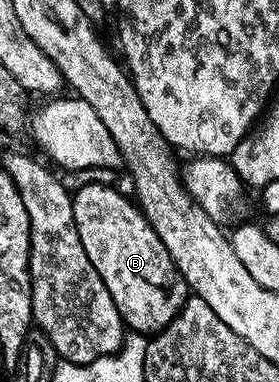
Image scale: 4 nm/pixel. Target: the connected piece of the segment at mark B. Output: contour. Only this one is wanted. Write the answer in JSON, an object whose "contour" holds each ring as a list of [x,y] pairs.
{"contour":[[[85,184],[78,192],[72,193],[72,198],[73,217],[75,226],[79,230],[79,242],[83,242],[83,250],[87,250],[87,258],[91,258],[91,266],[99,270],[99,278],[103,278],[126,329],[137,334],[162,332],[181,313],[181,307],[191,293],[187,282],[179,274],[171,254],[167,254],[159,234],[155,234],[144,212],[130,197],[129,201],[123,193],[116,192],[105,184]]]}

